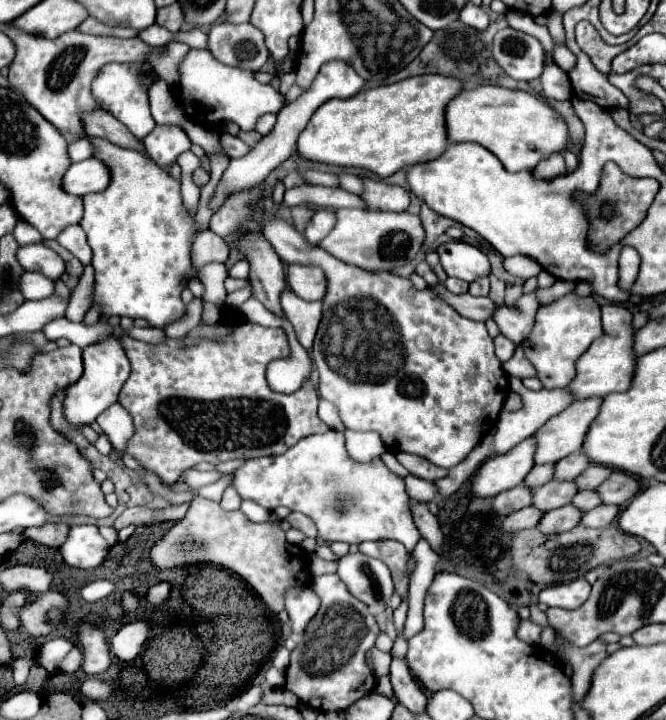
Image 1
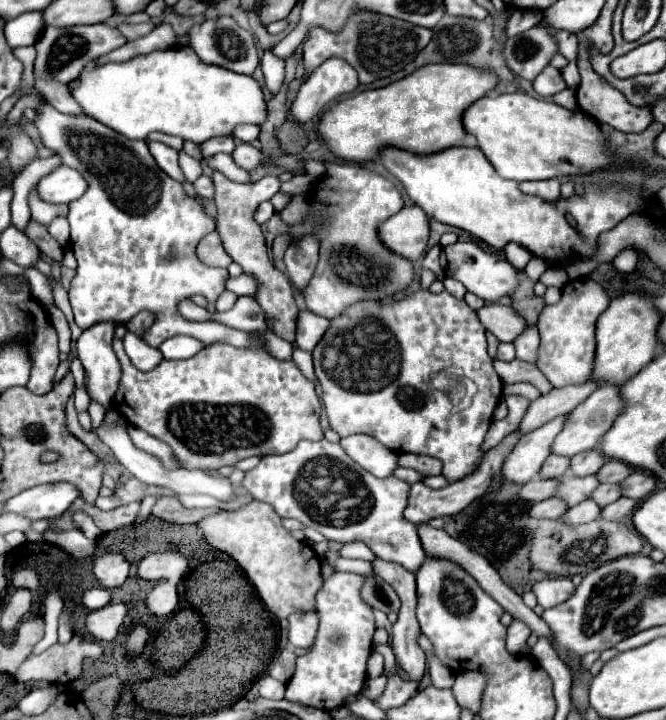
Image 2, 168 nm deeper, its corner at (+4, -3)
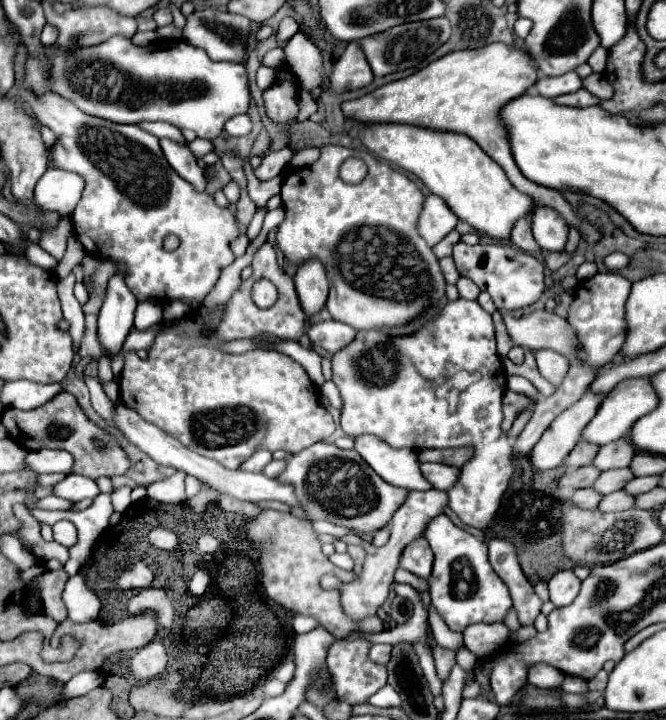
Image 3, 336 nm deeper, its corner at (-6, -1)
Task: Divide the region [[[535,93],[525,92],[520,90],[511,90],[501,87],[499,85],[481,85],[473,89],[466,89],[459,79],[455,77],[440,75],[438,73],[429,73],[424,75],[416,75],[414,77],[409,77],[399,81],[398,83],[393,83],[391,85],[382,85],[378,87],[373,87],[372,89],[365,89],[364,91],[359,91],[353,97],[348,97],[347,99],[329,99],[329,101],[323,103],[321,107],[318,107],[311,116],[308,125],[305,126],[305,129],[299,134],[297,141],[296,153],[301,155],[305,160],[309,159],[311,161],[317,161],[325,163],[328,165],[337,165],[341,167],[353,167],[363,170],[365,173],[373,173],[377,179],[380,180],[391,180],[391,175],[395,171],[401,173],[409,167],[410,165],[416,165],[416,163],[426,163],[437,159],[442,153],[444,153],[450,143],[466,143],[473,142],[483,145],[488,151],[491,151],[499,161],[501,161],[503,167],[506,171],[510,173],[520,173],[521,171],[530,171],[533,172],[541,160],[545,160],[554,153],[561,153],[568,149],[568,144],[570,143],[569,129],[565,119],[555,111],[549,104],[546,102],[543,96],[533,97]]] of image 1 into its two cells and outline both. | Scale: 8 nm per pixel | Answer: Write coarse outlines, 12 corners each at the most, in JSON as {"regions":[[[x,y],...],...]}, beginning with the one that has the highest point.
{"regions":[[[429,73],[329,99],[305,160],[391,180],[450,142],[462,89]],[[462,89],[449,142],[479,143],[506,171],[564,154],[565,119],[533,92]]]}

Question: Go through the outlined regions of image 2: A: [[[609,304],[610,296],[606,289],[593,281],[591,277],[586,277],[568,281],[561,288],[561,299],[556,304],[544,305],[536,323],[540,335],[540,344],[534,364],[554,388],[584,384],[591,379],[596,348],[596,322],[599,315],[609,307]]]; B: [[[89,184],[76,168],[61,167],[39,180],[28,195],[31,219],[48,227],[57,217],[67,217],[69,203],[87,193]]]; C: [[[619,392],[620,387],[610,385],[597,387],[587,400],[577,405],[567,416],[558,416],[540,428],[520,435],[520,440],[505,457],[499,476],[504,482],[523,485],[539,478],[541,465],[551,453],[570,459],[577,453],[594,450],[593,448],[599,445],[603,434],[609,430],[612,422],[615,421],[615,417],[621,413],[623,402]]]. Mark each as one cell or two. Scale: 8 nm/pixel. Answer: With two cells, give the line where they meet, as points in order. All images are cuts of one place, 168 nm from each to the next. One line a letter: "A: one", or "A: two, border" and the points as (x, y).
A: one
B: two, border (37, 186), (37, 194), (42, 199), (53, 203), (68, 203)
C: two, border (567, 416), (563, 426), (551, 443), (550, 450), (552, 452)

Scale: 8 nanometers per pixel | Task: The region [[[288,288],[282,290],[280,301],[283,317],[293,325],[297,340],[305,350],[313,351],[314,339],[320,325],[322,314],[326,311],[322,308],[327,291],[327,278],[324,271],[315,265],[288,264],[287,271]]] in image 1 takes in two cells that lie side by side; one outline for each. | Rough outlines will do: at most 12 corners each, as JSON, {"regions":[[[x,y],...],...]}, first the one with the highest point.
{"regions":[[[288,264],[287,284],[305,301],[324,301],[324,271]],[[291,288],[282,290],[283,317],[297,340],[313,351],[322,302],[305,301]]]}

